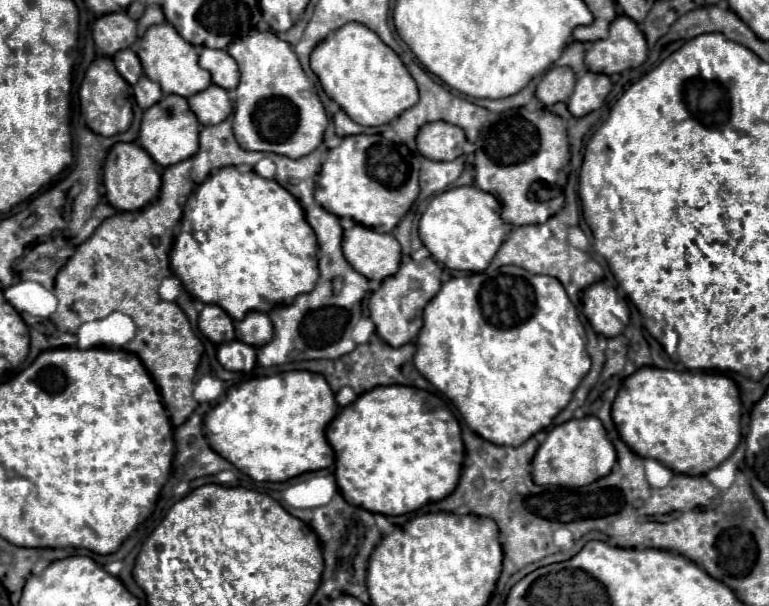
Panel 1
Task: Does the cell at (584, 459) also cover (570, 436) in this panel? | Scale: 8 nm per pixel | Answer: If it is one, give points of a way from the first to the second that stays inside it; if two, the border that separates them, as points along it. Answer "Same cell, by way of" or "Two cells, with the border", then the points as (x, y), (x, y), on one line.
Same cell, by way of (583, 459)

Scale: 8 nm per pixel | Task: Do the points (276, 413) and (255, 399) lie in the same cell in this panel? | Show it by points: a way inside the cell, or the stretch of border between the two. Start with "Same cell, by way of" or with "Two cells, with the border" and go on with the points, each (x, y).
Same cell, by way of (265, 409)

